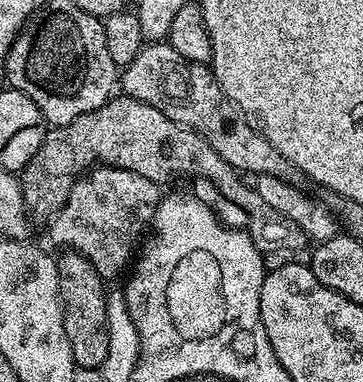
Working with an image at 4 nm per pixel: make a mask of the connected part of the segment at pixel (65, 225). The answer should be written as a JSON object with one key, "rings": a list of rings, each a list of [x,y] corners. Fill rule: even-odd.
{"rings":[[[94,167],[71,186],[67,202],[48,221],[49,236],[62,244],[62,249],[83,254],[102,278],[117,276],[130,267],[138,247],[137,239],[144,237],[152,225],[162,195],[158,184],[143,178],[143,174],[122,168]]]}

